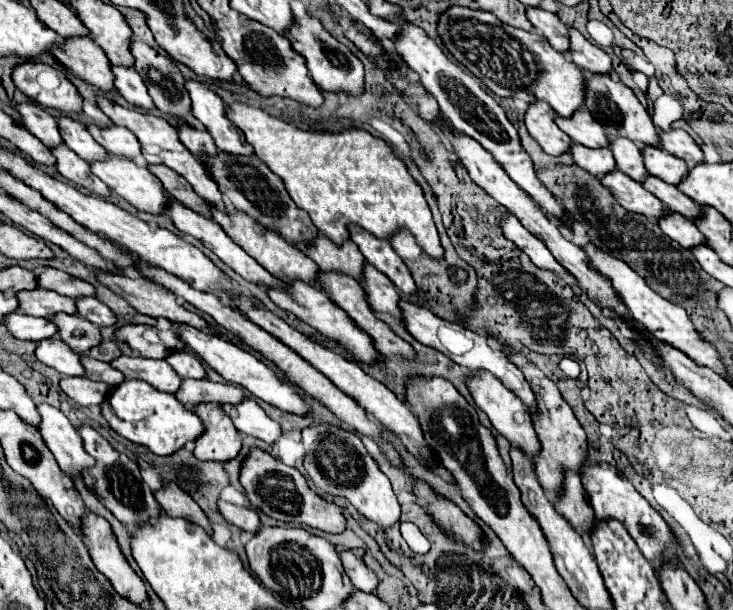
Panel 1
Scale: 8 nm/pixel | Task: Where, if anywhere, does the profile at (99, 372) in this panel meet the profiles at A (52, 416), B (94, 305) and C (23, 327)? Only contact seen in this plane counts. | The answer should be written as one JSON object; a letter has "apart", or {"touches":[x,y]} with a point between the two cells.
{"A":"apart","B":"apart","C":"apart"}

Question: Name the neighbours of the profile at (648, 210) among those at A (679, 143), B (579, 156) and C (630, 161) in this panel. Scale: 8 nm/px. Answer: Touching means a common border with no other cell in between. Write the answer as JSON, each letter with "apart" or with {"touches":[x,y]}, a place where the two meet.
{"A":"apart","B":{"touches":[609,173]},"C":{"touches":[629,176]}}

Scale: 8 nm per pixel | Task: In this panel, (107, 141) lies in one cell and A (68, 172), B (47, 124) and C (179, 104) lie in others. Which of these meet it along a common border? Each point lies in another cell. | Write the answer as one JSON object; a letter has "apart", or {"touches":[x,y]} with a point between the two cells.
{"A":"apart","B":"apart","C":"apart"}

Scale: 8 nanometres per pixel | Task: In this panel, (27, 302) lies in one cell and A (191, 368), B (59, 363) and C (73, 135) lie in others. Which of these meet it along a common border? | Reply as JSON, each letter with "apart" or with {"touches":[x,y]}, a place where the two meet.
{"A":"apart","B":"apart","C":"apart"}

